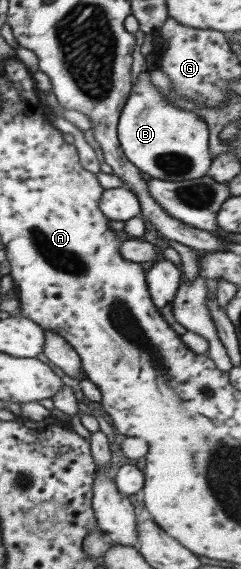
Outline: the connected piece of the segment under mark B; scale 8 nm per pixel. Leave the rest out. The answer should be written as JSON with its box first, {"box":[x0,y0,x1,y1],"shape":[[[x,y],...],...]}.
{"box":[116,70,212,182],"shape":[[[146,70],[137,76],[120,110],[116,125],[118,143],[127,160],[152,178],[167,182],[201,178],[206,175],[212,158],[207,147],[206,125],[196,117],[193,110],[175,106],[167,94],[157,90]]]}

